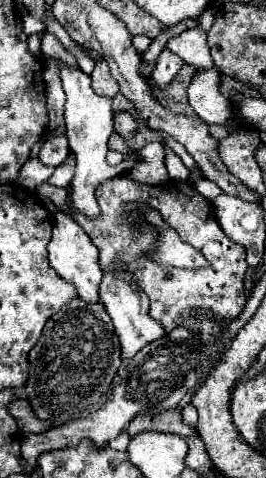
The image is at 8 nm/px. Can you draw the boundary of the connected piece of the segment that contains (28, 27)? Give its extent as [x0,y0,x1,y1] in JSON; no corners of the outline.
[24,16,44,36]

